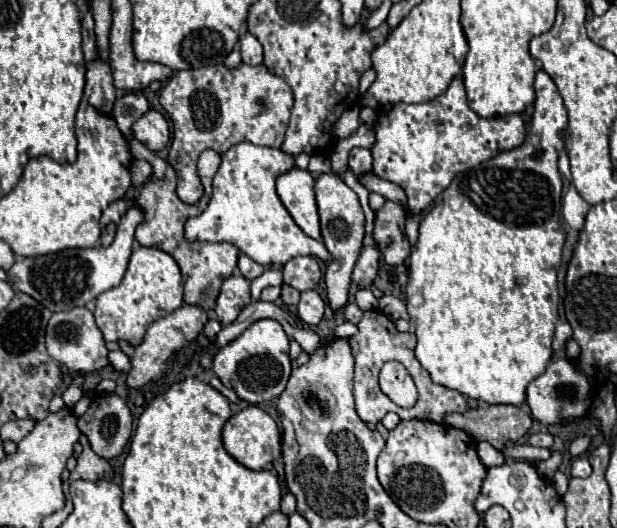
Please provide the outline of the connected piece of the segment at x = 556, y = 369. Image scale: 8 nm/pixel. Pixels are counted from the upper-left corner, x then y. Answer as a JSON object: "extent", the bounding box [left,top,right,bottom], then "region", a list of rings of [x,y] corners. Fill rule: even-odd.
{"extent":[526,360,590,424],"region":[[[554,360],[548,364],[546,372],[534,378],[526,388],[526,404],[534,418],[538,418],[542,424],[562,424],[566,418],[584,416],[590,408],[590,384],[586,376],[580,372],[574,372],[574,366],[570,360]]]}

